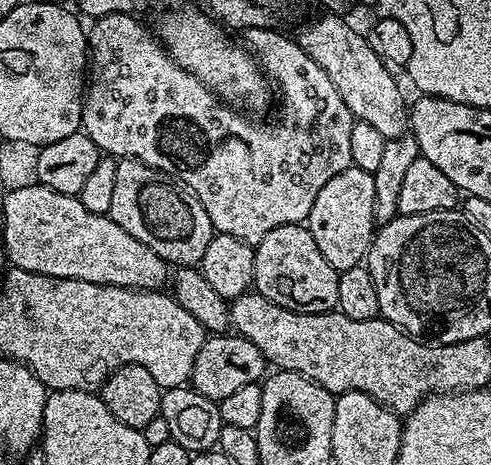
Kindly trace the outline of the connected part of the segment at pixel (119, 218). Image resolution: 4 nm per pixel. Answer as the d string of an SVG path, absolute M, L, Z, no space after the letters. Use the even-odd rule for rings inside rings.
M121 158L117 162L118 174L114 177L114 197L110 201L108 215L130 237L138 237L142 245L150 245L158 257L162 257L169 265L196 265L199 264L202 253L206 253L206 245L210 245L213 237L212 222L210 217L206 217L206 209L202 209L202 201L185 183L175 179L173 175L168 175L165 171L160 171L157 167L146 165L137 159Z

